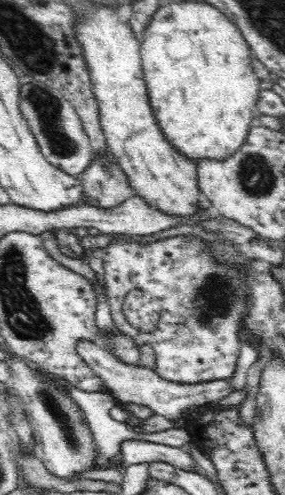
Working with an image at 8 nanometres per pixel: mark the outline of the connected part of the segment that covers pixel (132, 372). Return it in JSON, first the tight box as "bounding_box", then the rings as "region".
{"bounding_box":[75,340,234,421],"region":[[[87,340],[75,344],[78,355],[86,365],[104,382],[108,392],[121,403],[133,402],[143,404],[153,410],[155,414],[174,421],[180,420],[180,414],[195,405],[215,405],[219,399],[229,395],[234,389],[228,380],[203,381],[202,383],[177,383],[161,378],[153,369],[144,366],[133,366],[116,359],[102,345],[93,344]]]}

